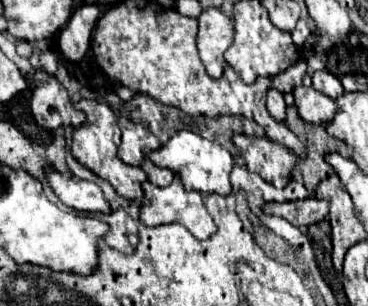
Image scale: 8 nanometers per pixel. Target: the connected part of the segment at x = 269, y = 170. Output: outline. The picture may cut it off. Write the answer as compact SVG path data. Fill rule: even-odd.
M234 134L232 142L242 152L246 166L258 176L262 176L266 182L274 184L276 188L284 188L290 182L292 168L298 160L292 150L268 138L246 134Z

